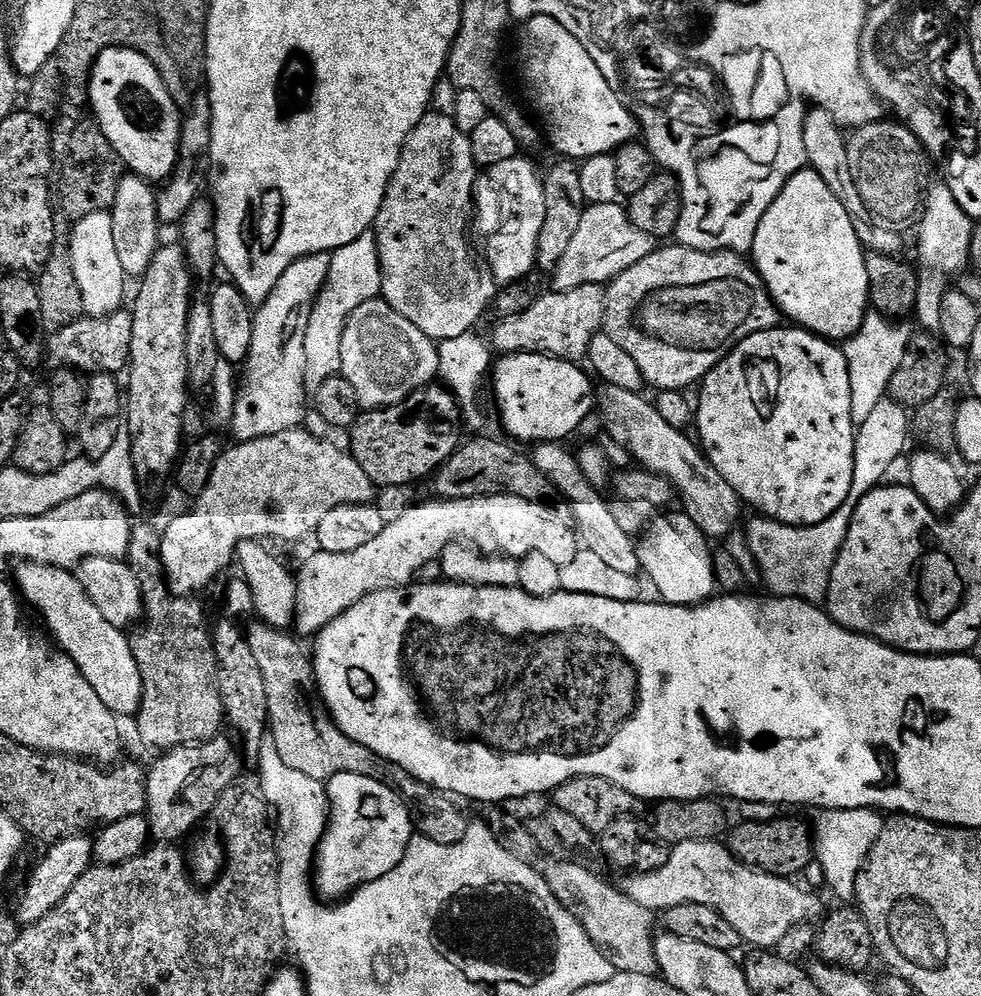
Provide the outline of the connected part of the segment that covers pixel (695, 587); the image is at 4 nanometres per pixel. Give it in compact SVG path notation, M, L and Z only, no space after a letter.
M672 510L656 514L639 537L636 549L643 575L648 575L649 582L660 595L657 597L663 603L678 606L704 604L712 599L718 588L713 549L708 548L709 537L704 536L698 526L694 526L683 510L668 511Z

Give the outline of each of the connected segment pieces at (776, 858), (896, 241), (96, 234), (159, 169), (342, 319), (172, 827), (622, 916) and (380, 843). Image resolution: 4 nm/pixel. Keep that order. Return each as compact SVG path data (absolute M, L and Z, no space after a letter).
M781 815L768 822L744 820L727 837L726 847L736 859L760 872L785 878L799 877L814 860L814 832L800 820Z
M812 106L807 109L804 117L804 141L808 159L807 167L814 169L822 178L822 182L830 186L834 198L842 202L846 214L850 214L850 222L854 222L854 230L865 249L868 252L881 252L887 256L897 255L901 251L899 248L904 244L903 238L896 233L899 231L889 230L877 223L870 214L870 210L866 210L866 202L862 202L862 194L858 194L854 173L850 171L850 154L845 129L841 128L837 120L825 108Z
M112 213L86 214L86 218L75 221L71 227L72 269L74 278L78 278L78 290L82 290L84 311L89 316L107 318L110 314L121 311L125 307L124 283L126 283L126 277L122 265L118 263L118 254L114 247Z
M108 48L96 59L86 81L88 100L92 103L95 123L99 124L102 134L110 138L110 146L120 156L121 165L133 176L143 176L149 182L167 181L176 171L176 161L180 158L180 129L182 111L175 104L173 93L164 85L158 70L142 54L133 48Z
M369 230L354 242L342 246L332 253L330 274L320 289L316 304L310 314L310 326L306 326L306 378L304 391L315 394L318 386L326 382L326 378L337 375L342 362L342 334L346 330L346 322L358 306L367 300L375 300L381 295L382 274L380 273L380 255L376 245L376 233Z
M221 734L214 740L207 740L204 744L193 744L182 748L174 748L163 753L164 756L153 768L147 769L148 773L148 807L146 817L150 836L156 842L176 842L179 836L184 836L203 816L213 815L218 798L227 788L237 783L236 775L242 765L242 752L235 743L232 744Z
M552 860L543 865L544 881L550 886L554 898L570 912L590 934L592 941L608 957L616 972L626 974L657 975L656 941L652 932L654 914L646 906L638 906L619 887L607 884L588 868L572 860Z
M339 772L334 778L326 781L328 789L328 827L320 839L314 865L314 888L321 897L336 902L356 891L363 884L374 882L390 870L394 870L402 862L408 844L414 835L412 815L404 800L392 788L386 787L374 778L366 778L362 774L346 774Z

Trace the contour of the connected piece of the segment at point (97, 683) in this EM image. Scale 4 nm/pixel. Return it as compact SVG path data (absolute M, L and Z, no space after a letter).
M17 563L15 587L25 601L29 600L40 611L42 619L48 623L52 636L57 640L59 651L70 657L82 670L86 682L94 686L94 694L106 702L106 706L117 717L135 717L142 702L142 674L138 662L134 662L131 639L121 629L110 626L106 618L90 602L90 594L82 590L75 571L57 568L54 565Z

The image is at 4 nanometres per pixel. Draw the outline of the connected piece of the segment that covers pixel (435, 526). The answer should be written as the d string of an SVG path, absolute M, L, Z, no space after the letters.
M475 496L465 500L433 499L433 504L416 504L408 508L397 520L389 519L384 525L382 534L371 542L366 542L359 550L350 550L350 554L330 554L319 550L301 566L296 576L296 595L294 597L294 628L301 637L315 637L323 628L330 626L334 618L346 614L350 606L362 602L370 592L381 592L383 588L407 586L417 579L420 568L428 563L439 561L440 556L450 543L460 541L476 549L481 554L499 553L504 558L519 558L537 552L550 558L561 568L570 566L582 550L580 537L567 519L555 516L548 509L547 503L535 504L526 502L526 498L513 496Z

